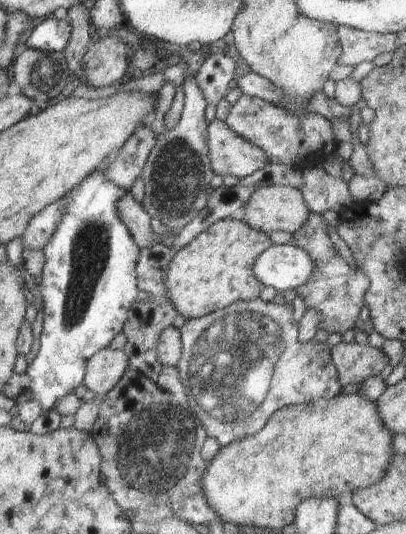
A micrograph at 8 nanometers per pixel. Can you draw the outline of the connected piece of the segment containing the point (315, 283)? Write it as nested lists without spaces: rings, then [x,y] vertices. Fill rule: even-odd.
[[[310,212],[304,226],[293,236],[293,245],[301,247],[310,256],[314,265],[311,279],[300,288],[297,295],[303,299],[310,310],[317,310],[320,315],[319,328],[327,333],[343,333],[355,328],[359,313],[364,306],[364,297],[368,290],[369,280],[360,266],[352,269],[335,250],[323,214]]]

